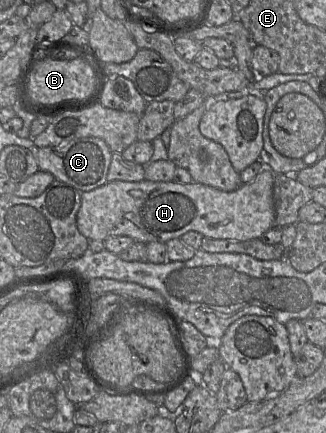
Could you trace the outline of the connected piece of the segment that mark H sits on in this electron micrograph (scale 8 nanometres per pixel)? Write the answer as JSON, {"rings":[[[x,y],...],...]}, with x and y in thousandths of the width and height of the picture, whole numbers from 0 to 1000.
{"rings":[[[810,388],[782,413],[709,443],[613,423],[344,418],[248,446],[248,476],[233,517],[276,554],[393,545],[436,561],[509,561],[580,533],[626,547],[699,557],[764,557],[798,547],[844,520],[837,427],[844,402]]]}

